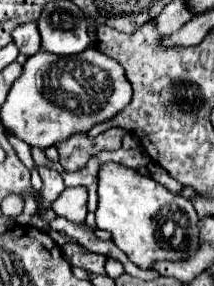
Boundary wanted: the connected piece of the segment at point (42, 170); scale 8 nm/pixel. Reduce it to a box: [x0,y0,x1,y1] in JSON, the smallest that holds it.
[39,167,65,207]

